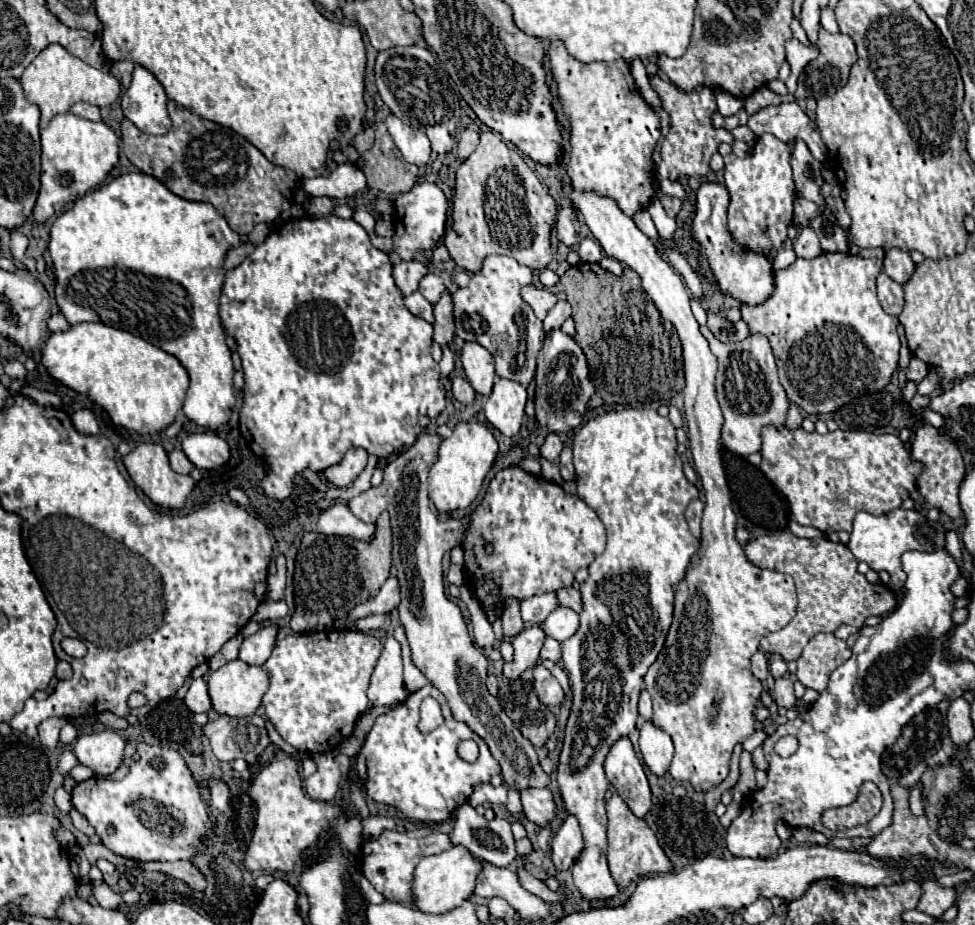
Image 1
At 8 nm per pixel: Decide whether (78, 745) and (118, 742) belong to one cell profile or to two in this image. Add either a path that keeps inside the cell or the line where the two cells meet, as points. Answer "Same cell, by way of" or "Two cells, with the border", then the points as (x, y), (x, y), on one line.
Same cell, by way of (98, 742)

